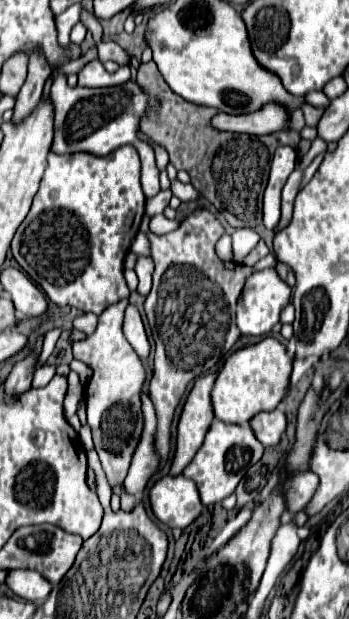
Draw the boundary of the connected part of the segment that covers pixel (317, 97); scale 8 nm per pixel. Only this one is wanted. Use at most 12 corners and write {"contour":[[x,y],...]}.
{"contour":[[309,92],[305,96],[311,106],[327,108],[331,100],[325,92]]}

